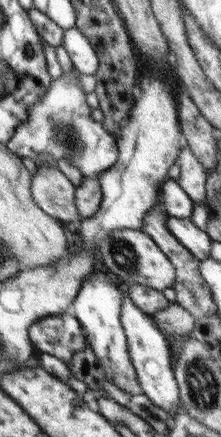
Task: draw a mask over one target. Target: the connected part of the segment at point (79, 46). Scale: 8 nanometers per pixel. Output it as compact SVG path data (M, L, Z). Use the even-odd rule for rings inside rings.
M75 26L63 33L61 44L68 52L75 70L83 74L95 75L99 69L96 50L86 39L86 36Z

